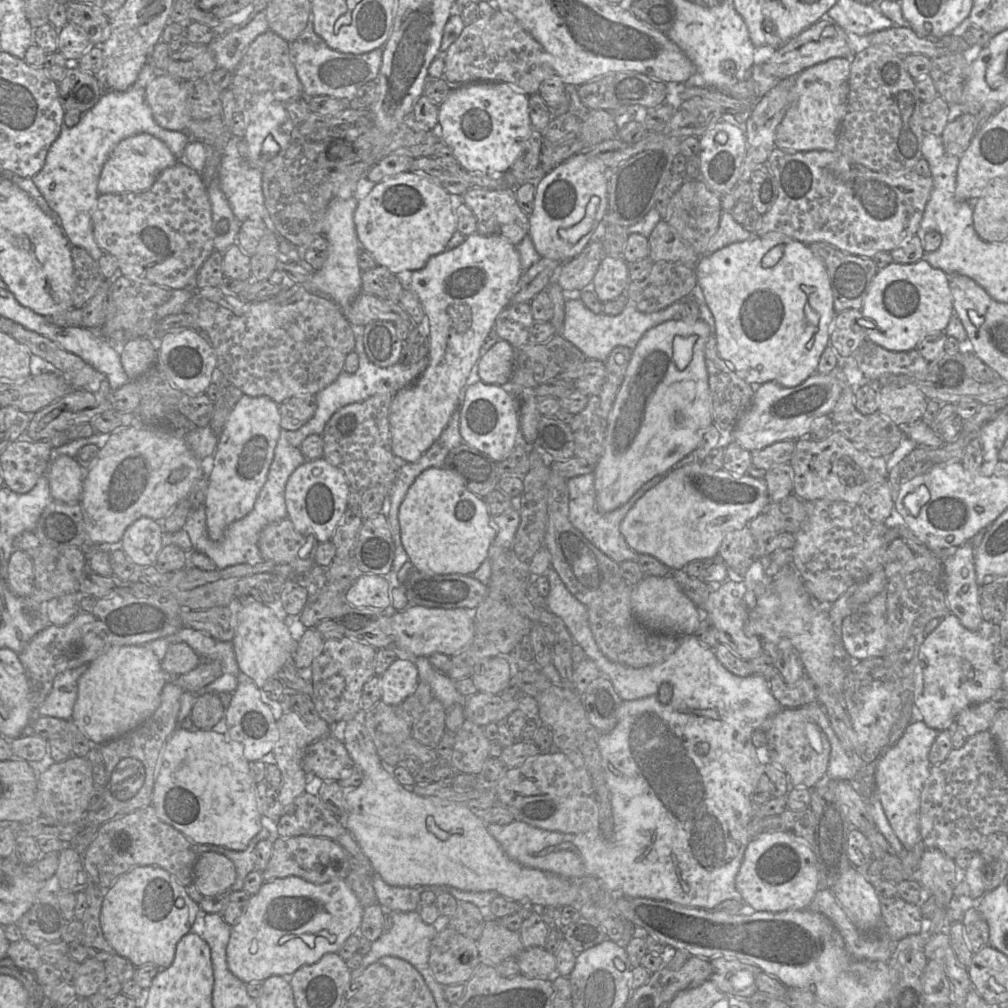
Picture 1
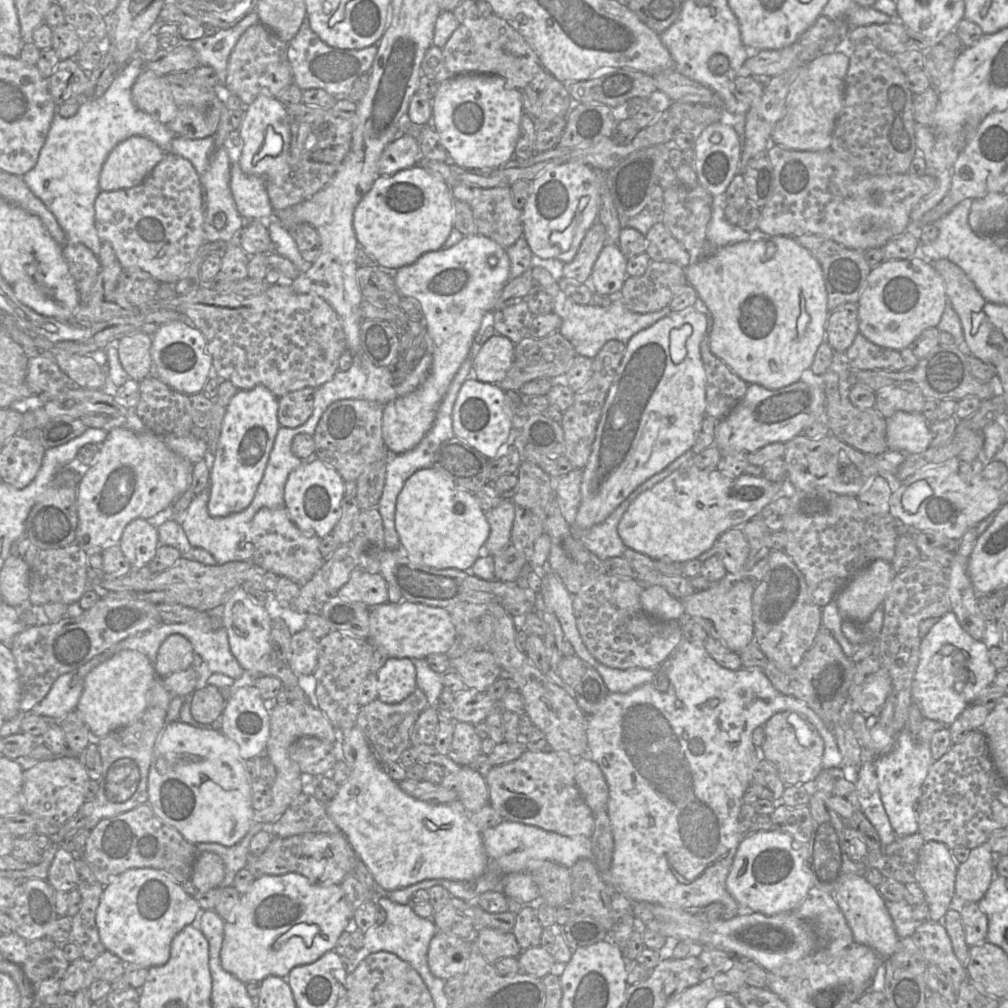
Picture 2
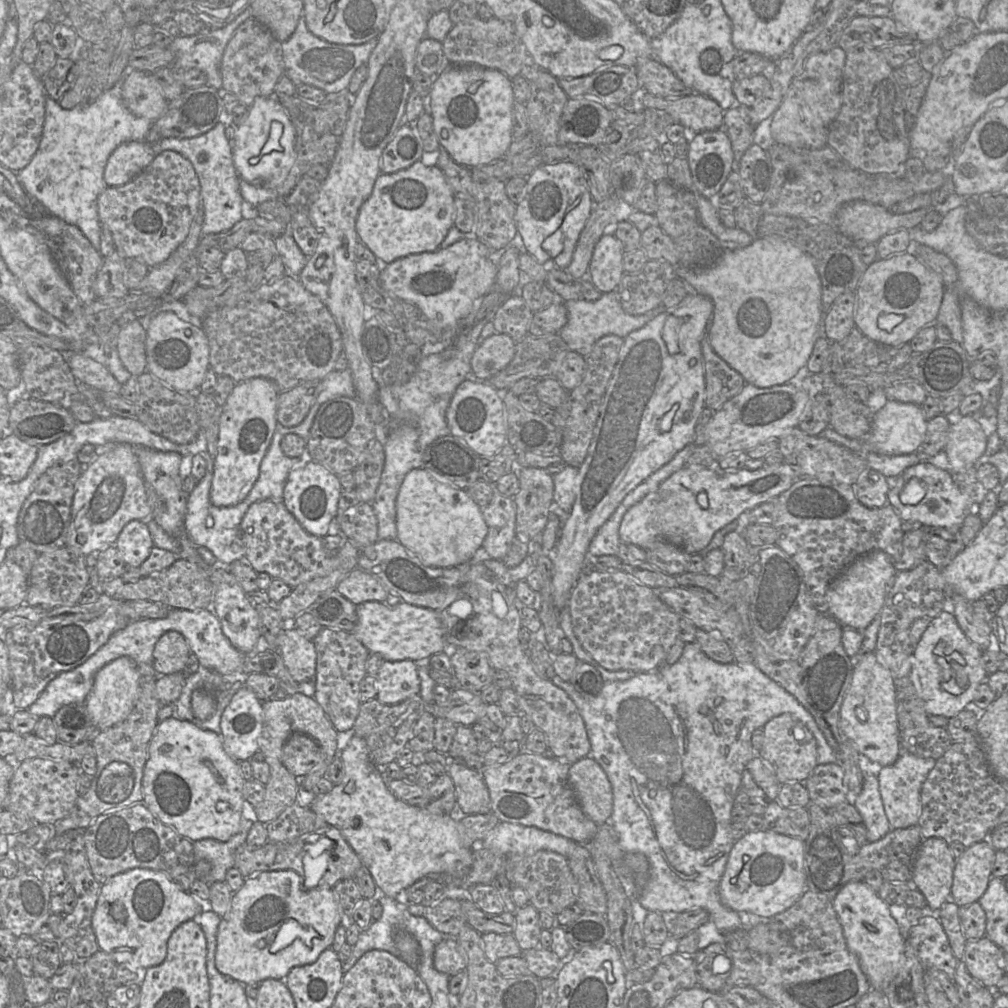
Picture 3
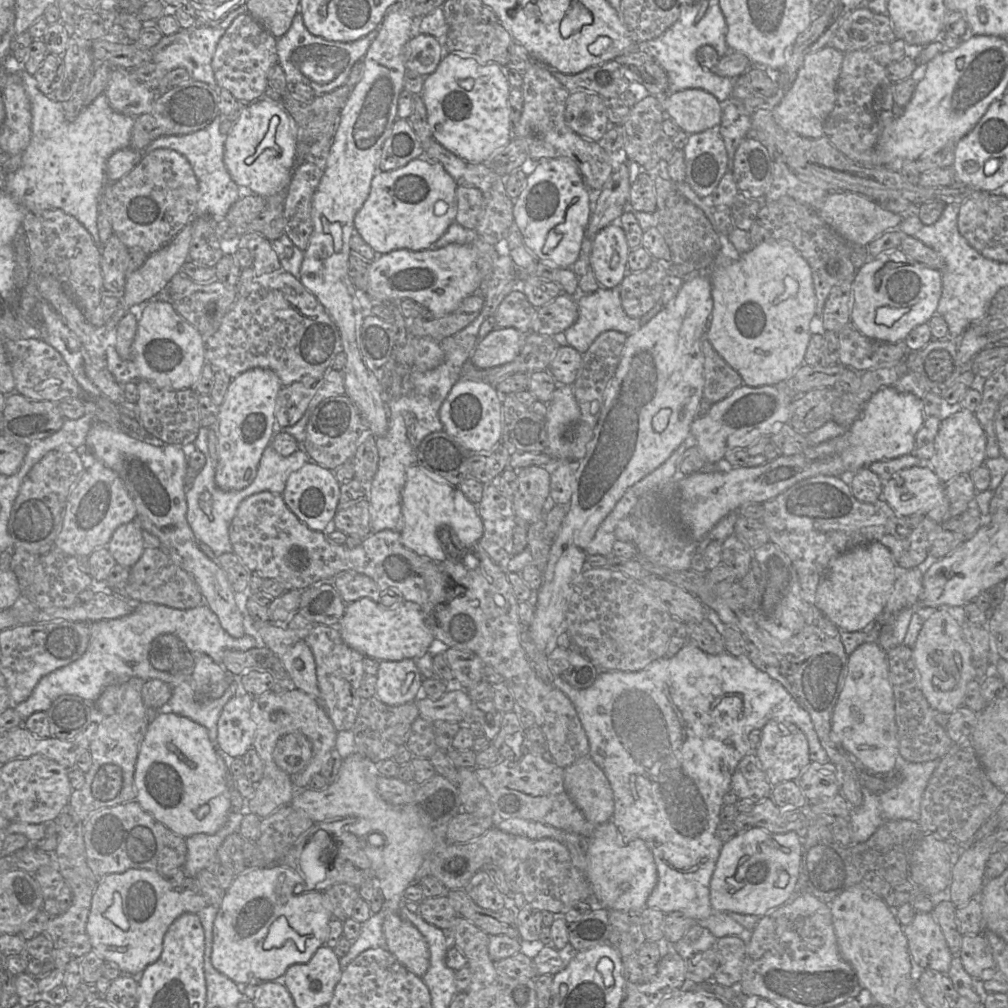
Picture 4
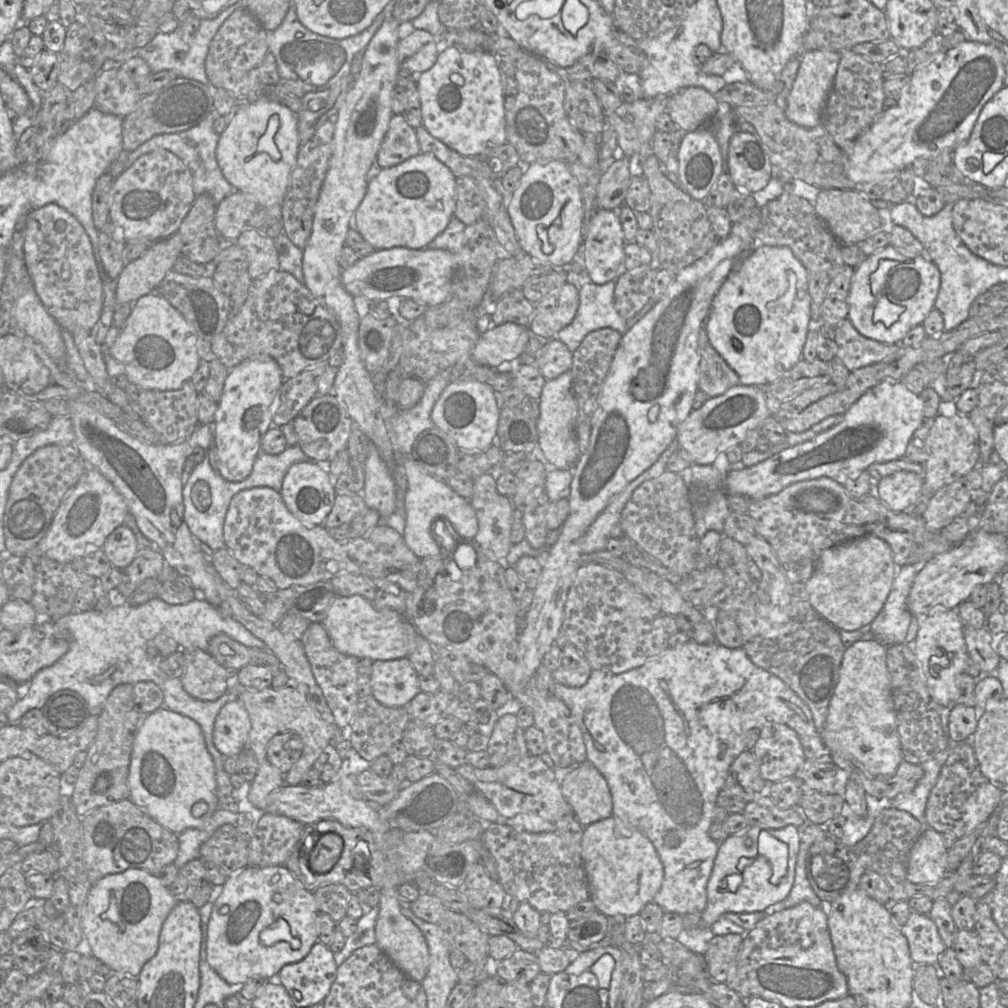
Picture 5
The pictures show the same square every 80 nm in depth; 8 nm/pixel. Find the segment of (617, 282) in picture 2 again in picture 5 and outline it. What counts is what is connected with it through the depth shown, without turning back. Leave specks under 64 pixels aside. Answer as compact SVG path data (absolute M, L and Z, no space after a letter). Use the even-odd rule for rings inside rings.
M597 209L584 239L585 266L593 283L604 284L617 277L625 244L618 212Z

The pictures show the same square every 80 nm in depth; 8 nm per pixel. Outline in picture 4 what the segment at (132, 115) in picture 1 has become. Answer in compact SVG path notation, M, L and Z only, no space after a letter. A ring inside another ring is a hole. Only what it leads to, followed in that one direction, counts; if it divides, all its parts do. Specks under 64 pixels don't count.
M20 70L19 75L22 81L22 84L24 86L25 92L29 98L30 105L31 105L31 113L32 113L32 135L31 140L26 148L26 150L23 152L22 162L20 164L20 167L15 170L14 172L11 172L10 174L6 174L6 181L5 181L5 189L9 191L13 198L15 198L15 207L19 212L24 213L25 217L25 211L26 210L32 210L32 211L40 211L40 210L47 210L47 209L60 209L64 211L65 213L73 216L76 218L90 233L92 236L95 245L98 248L101 248L102 242L99 236L98 227L97 227L97 217L98 217L98 208L99 208L99 201L102 198L103 190L106 186L107 178L106 178L106 165L108 159L112 156L114 152L120 149L124 149L127 147L130 147L130 138L131 138L131 131L134 125L135 117L131 117L129 115L124 115L122 113L119 113L115 111L105 95L105 93L99 95L89 106L87 106L79 115L78 117L73 121L68 121L65 119L64 113L63 113L63 107L62 103L58 101L54 101L50 99L47 95L45 95L39 88L36 79L33 75L31 75L26 70Z

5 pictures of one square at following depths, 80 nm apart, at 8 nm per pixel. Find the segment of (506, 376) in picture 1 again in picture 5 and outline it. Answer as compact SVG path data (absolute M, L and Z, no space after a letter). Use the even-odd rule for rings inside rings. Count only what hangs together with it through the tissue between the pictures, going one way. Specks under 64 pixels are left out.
M513 322L496 325L480 335L471 358L492 369L513 366L525 351L530 335L529 328Z

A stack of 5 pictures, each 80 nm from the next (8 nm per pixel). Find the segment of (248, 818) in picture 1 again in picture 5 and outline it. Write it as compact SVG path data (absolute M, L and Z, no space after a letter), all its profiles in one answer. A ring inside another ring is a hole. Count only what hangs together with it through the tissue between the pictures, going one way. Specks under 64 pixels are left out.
M164 706L143 715L141 719L131 754L128 785L129 799L155 821L177 835L188 828L200 828L219 808L215 765L206 747L201 727L190 717ZM198 802L204 802L209 806L210 813L207 818L197 818L192 814L192 807Z

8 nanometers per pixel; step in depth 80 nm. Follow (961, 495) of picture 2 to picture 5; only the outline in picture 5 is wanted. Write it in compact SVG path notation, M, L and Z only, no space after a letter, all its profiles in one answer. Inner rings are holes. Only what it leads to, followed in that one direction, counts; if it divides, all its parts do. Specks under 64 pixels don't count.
M899 471L877 481L877 497L892 511L904 512L918 501L923 478L914 472Z

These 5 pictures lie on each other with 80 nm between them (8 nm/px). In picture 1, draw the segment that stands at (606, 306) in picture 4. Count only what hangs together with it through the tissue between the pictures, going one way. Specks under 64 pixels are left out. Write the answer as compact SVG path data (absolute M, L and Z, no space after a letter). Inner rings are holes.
M564 291L565 317L561 335L577 347L590 360L604 362L611 351L617 346L624 346L633 350L643 334L649 329L674 319L680 311L680 303L675 302L665 309L652 313L639 311L633 302L627 302L623 311L618 315L594 313L587 308L580 298L581 291Z

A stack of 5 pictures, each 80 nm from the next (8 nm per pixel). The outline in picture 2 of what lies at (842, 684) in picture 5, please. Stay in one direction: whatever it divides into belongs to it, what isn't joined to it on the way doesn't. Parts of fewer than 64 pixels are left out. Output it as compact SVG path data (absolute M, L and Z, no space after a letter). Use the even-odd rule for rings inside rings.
M891 692L880 711L876 724L872 728L867 727L867 720L872 714L862 711L854 715L852 711L851 727L861 747L879 756L886 755L895 748L897 736L893 729L894 710L895 695Z

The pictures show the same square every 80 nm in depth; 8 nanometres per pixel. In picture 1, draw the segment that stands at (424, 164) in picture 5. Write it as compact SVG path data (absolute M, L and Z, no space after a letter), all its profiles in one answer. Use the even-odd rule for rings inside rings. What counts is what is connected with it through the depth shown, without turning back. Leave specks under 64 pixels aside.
M410 170L375 183L371 191L358 200L354 223L362 249L368 251L378 265L386 267L395 275L403 270L423 268L431 256L445 251L457 230L456 214L451 207L449 193L428 175Z

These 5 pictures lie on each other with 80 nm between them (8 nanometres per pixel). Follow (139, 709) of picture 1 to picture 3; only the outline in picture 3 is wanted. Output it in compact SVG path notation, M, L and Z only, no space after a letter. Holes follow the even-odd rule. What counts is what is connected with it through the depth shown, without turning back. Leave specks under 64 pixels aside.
M127 656L111 661L96 673L93 687L84 704L97 731L112 727L129 716L138 696L141 676L135 662Z

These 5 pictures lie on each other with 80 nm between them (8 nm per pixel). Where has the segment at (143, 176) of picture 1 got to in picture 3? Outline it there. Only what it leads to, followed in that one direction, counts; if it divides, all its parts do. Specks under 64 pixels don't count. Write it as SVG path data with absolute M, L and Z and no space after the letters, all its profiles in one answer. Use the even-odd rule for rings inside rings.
M145 140L120 144L110 155L104 170L106 186L125 185L148 167L156 154L154 146Z

